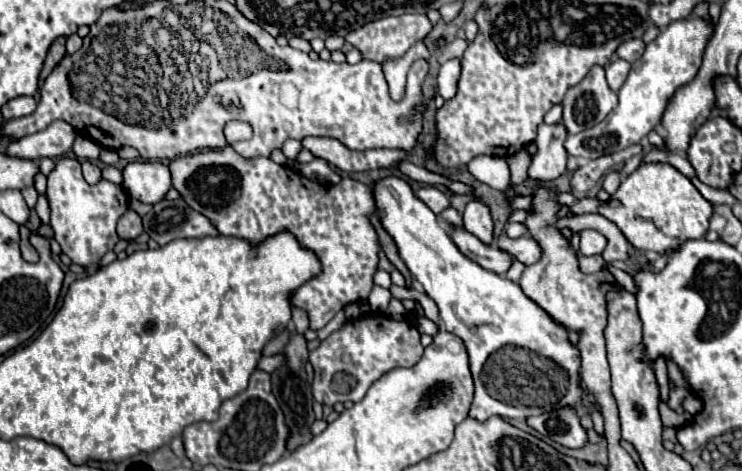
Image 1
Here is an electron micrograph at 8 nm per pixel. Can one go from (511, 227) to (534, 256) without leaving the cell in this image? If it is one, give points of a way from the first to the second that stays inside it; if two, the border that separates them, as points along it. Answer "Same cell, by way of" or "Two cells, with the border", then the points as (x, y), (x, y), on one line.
Two cells, with the border (505, 233), (507, 239), (521, 239), (521, 237), (526, 237), (530, 235)

